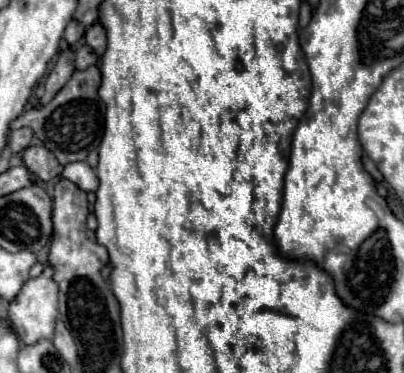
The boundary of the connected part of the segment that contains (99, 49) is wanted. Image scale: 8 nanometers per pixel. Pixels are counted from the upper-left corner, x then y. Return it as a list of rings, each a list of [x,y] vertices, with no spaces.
[[[96,22],[94,26],[90,26],[84,38],[86,38],[86,44],[94,50],[96,56],[104,54],[104,50],[106,50],[106,32],[102,30],[100,22]]]

